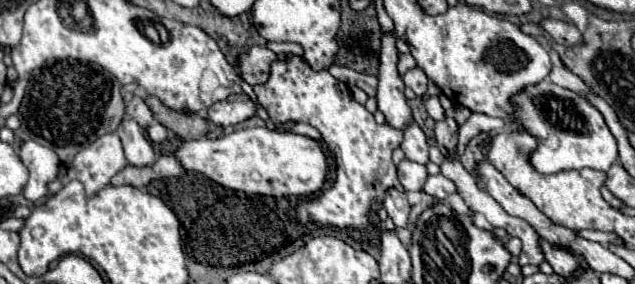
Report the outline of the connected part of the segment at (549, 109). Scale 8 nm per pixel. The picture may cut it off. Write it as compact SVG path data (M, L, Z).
M543 79L537 85L527 85L517 95L513 95L511 105L513 105L513 115L509 117L509 121L517 123L517 127L513 127L513 129L515 131L527 131L537 139L537 147L527 155L527 161L535 171L545 173L545 175L559 173L561 169L583 169L583 167L605 171L605 169L609 169L609 165L615 163L615 159L619 155L615 137L611 135L609 127L605 125L603 115L579 93L573 93L565 87L555 85L549 79Z

